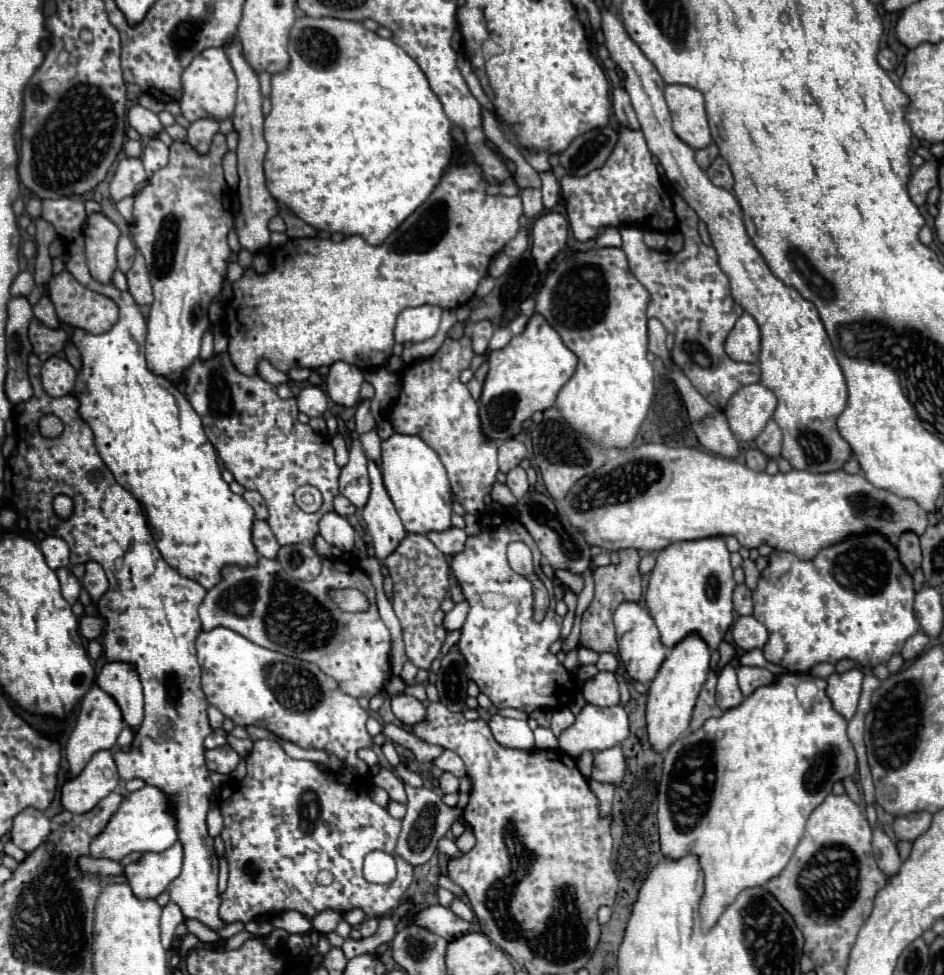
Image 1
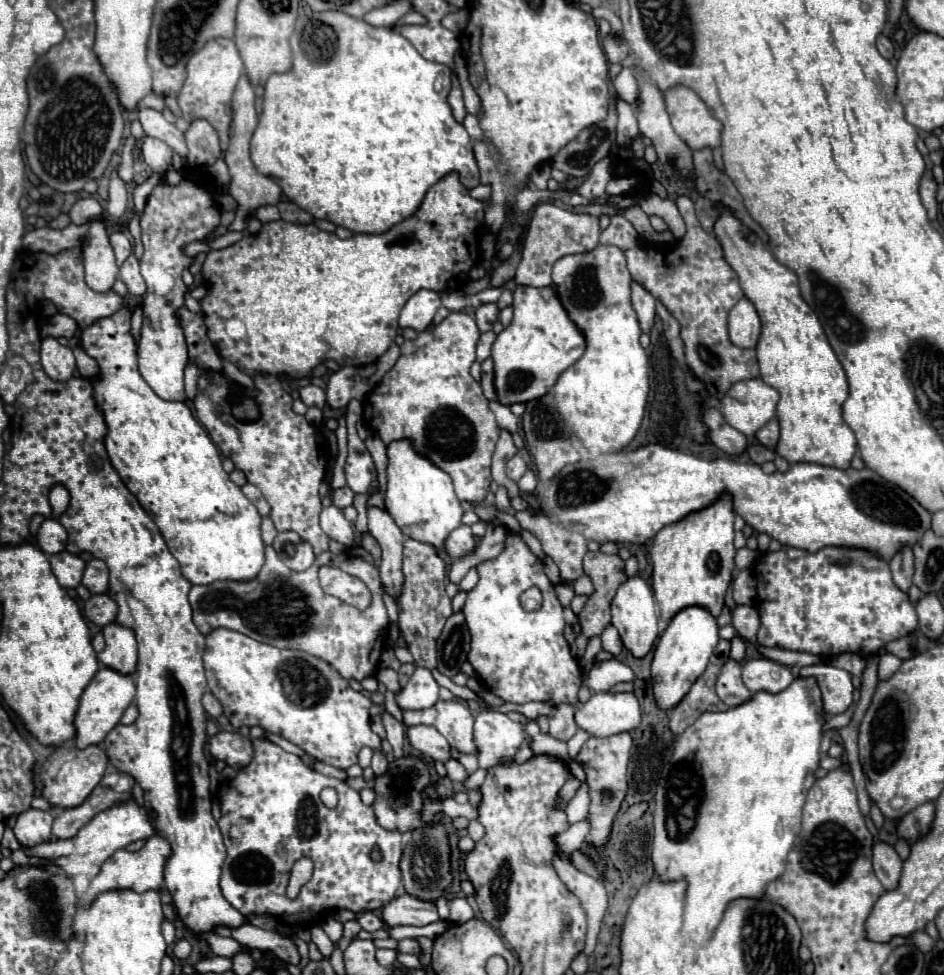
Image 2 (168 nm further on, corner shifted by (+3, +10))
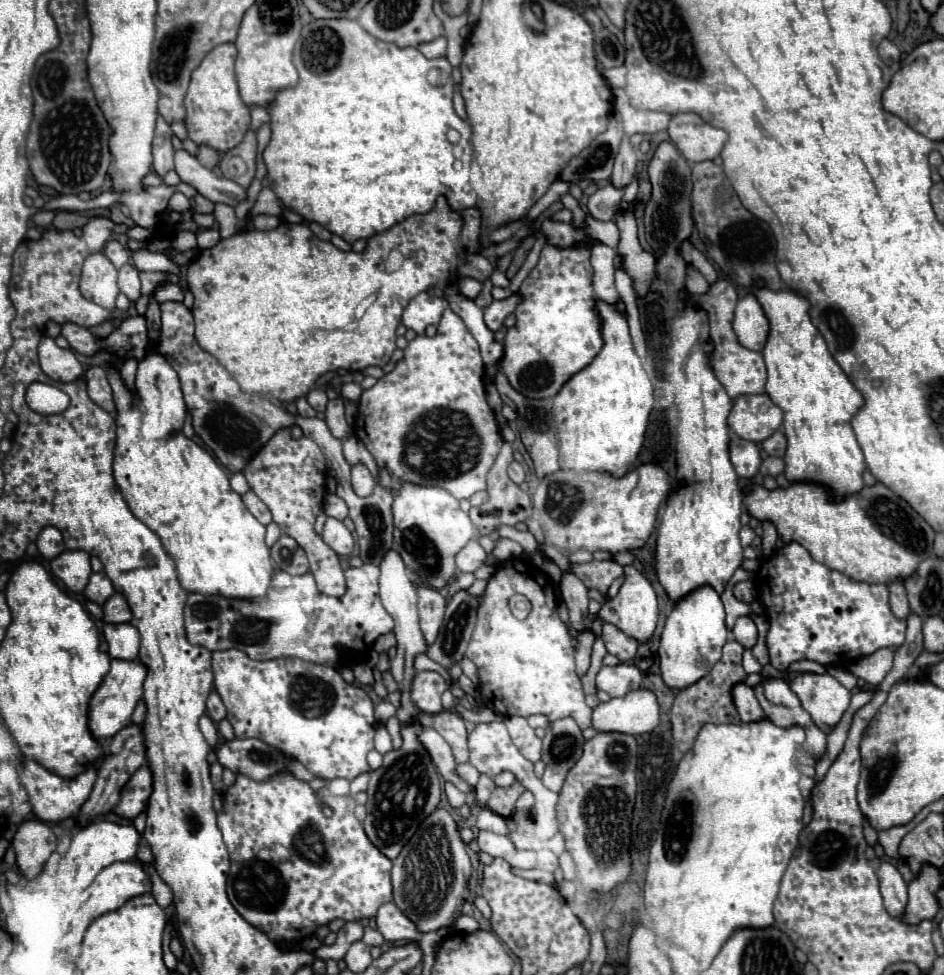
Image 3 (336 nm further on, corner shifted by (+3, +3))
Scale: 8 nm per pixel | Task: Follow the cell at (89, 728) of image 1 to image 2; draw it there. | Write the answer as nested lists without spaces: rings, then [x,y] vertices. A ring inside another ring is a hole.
[[[100,668],[96,672],[96,676],[90,680],[90,684],[86,686],[86,690],[82,692],[76,716],[74,716],[74,744],[78,748],[86,748],[90,744],[100,744],[106,734],[120,722],[124,710],[132,704],[134,700],[134,676],[122,676],[110,668]]]

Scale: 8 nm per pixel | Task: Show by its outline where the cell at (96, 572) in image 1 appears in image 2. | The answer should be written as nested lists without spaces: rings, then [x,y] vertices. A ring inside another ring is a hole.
[[[90,560],[84,570],[82,584],[92,592],[92,594],[104,594],[108,590],[108,566],[102,560]]]

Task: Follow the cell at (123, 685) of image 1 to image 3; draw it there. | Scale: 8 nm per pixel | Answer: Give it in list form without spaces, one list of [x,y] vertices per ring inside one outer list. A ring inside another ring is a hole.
[[[106,623],[104,637],[108,641],[108,655],[112,659],[134,661],[138,659],[140,649],[140,633],[130,623]]]

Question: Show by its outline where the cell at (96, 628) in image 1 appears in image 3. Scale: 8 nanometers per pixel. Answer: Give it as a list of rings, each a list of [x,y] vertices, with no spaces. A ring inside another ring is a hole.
[[[114,593],[106,603],[104,603],[104,621],[106,623],[128,623],[132,619],[132,611],[124,599],[124,595]]]

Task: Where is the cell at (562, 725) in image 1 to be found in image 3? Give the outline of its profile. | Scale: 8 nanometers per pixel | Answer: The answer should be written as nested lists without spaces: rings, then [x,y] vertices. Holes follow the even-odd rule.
[[[570,717],[552,721],[542,739],[542,761],[546,765],[542,783],[550,791],[560,791],[568,771],[582,755],[584,737],[578,723]]]

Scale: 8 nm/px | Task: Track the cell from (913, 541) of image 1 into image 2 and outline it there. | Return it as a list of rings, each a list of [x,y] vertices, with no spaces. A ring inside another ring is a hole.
[[[904,546],[902,550],[898,550],[898,554],[890,560],[890,570],[892,570],[892,578],[896,586],[908,592],[912,584],[912,576],[914,576],[914,556],[910,546]]]

